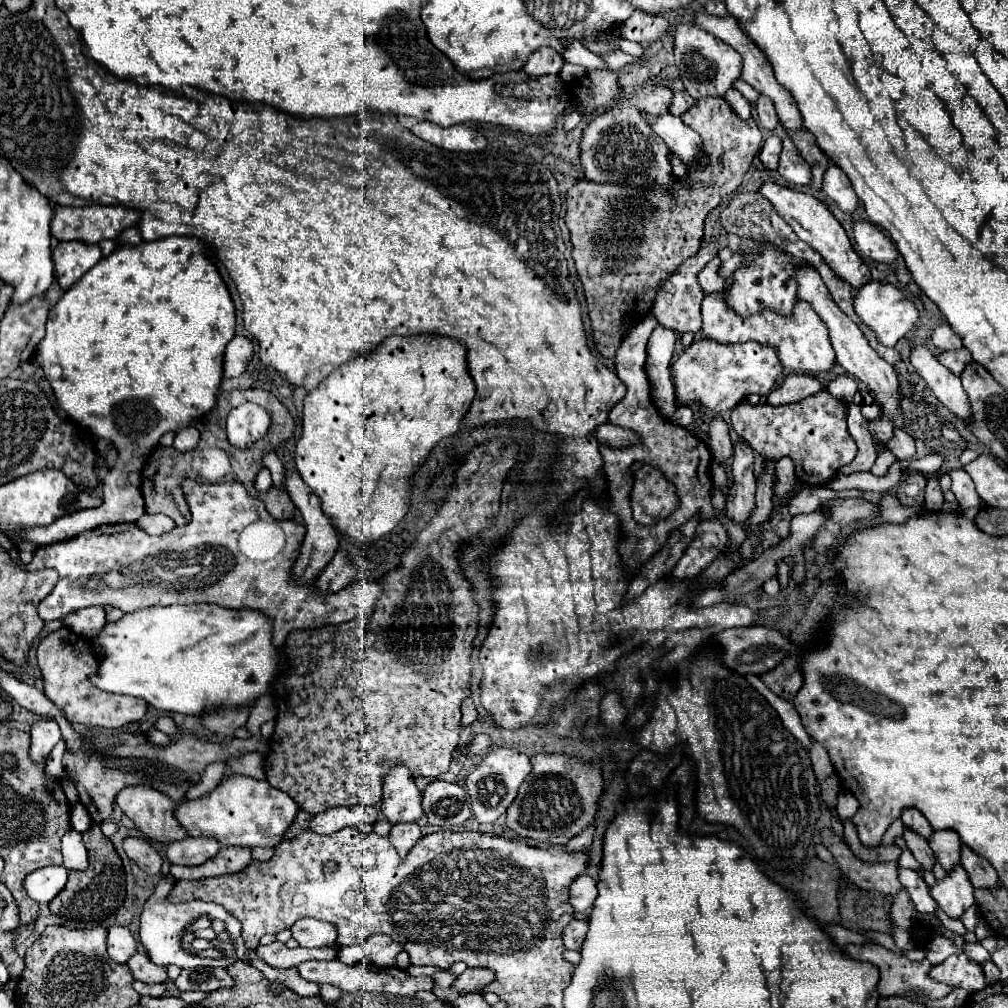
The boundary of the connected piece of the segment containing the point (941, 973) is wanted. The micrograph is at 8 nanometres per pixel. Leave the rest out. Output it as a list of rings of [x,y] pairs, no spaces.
[[[964,953],[952,955],[944,963],[934,965],[930,971],[930,977],[946,983],[950,987],[962,987],[968,993],[974,993],[974,991],[980,991],[982,987],[986,987],[982,965],[974,963]]]

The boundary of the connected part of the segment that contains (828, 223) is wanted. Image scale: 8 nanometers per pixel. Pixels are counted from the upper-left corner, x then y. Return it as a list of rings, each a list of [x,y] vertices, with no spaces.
[[[770,181],[760,187],[760,193],[774,205],[774,209],[778,211],[778,215],[782,215],[782,219],[786,219],[786,223],[790,223],[790,227],[794,229],[794,233],[802,241],[806,241],[816,253],[820,253],[824,257],[824,261],[830,265],[830,269],[840,279],[848,281],[852,285],[852,289],[858,289],[858,287],[862,287],[864,283],[870,281],[870,269],[854,253],[846,231],[842,229],[842,225],[836,221],[836,217],[828,211],[828,207],[824,203],[820,203],[812,195],[806,195],[806,193],[800,193],[800,191],[784,187],[784,185],[770,183]]]

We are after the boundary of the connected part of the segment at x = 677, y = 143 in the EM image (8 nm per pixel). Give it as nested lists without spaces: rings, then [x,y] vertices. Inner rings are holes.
[[[644,115],[646,123],[650,123],[650,129],[666,143],[666,147],[676,153],[684,163],[690,163],[694,155],[702,151],[700,147],[700,135],[692,131],[684,121],[676,115]]]

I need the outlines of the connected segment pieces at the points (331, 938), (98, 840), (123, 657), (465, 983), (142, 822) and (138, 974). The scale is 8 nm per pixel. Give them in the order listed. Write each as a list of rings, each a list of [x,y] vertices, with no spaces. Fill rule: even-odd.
[[[300,919],[292,925],[292,937],[300,947],[332,947],[336,945],[336,927],[326,921]]]
[[[92,823],[92,827],[82,833],[82,837],[88,849],[90,865],[84,871],[70,871],[66,887],[50,901],[50,911],[64,919],[102,923],[106,917],[114,915],[124,901],[124,869],[112,841],[100,831],[100,823]]]
[[[168,605],[148,607],[124,615],[118,623],[106,623],[94,639],[100,655],[100,669],[92,683],[104,691],[146,699],[160,713],[182,713],[202,717],[218,707],[246,707],[266,695],[274,683],[282,657],[272,645],[272,623],[260,611],[226,609],[220,605]]]
[[[476,967],[476,969],[466,969],[458,979],[456,979],[456,983],[454,983],[454,987],[456,987],[456,991],[460,991],[460,993],[482,993],[482,989],[486,987],[486,985],[490,985],[494,981],[494,971],[490,971],[490,969],[480,969],[480,967]]]
[[[128,785],[116,795],[116,803],[134,825],[150,839],[172,843],[188,837],[184,827],[174,815],[176,803],[146,785]]]
[[[136,953],[128,959],[126,963],[134,975],[136,981],[142,981],[142,983],[148,983],[148,985],[154,985],[154,983],[164,983],[168,977],[166,977],[166,967],[158,967],[154,963],[150,963],[148,955],[146,953]]]

